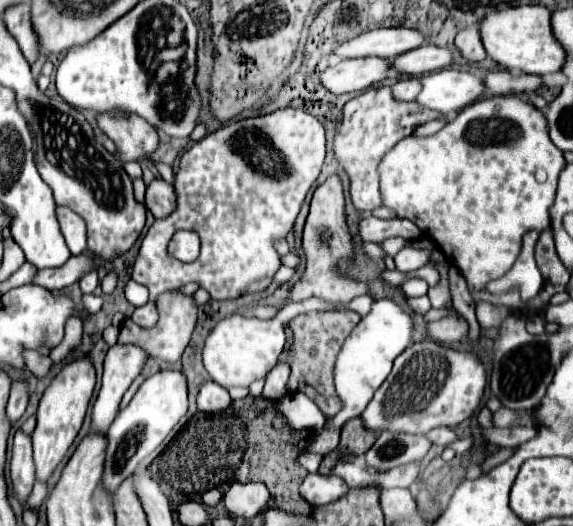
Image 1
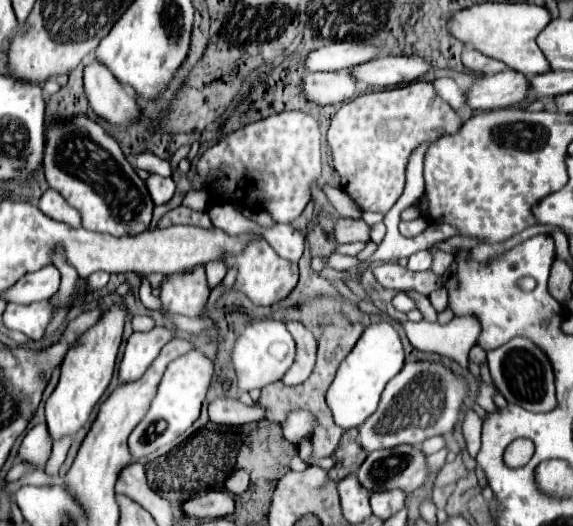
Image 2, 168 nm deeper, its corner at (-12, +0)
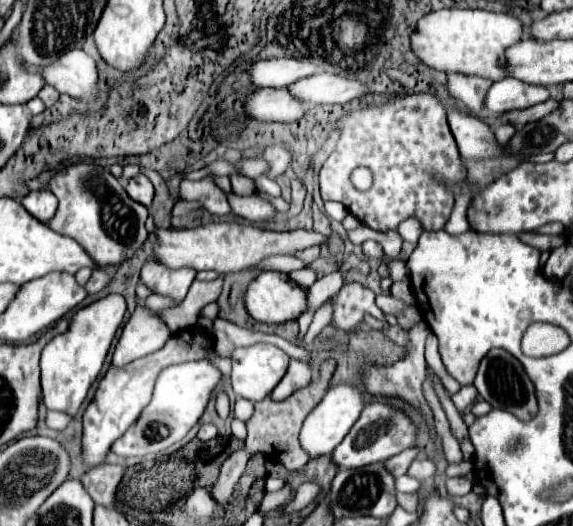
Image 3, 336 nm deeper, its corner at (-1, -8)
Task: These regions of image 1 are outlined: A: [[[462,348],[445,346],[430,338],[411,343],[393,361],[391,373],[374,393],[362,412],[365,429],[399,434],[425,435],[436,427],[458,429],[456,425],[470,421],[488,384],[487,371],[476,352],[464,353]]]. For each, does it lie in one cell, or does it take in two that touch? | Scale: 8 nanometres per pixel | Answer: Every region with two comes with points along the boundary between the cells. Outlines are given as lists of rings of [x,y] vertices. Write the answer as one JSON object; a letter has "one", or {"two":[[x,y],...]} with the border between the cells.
{"A":"one"}

